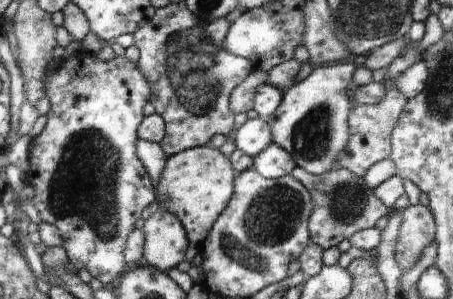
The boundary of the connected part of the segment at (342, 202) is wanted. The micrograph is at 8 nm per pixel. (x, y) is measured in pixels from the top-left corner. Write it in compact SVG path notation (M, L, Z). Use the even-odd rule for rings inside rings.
M296 167L292 176L311 192L312 214L309 218L311 241L324 250L338 247L342 241L350 241L353 234L375 227L381 217L392 213L377 198L374 190L367 186L364 178L353 175L349 170L335 168L330 173L313 175Z

